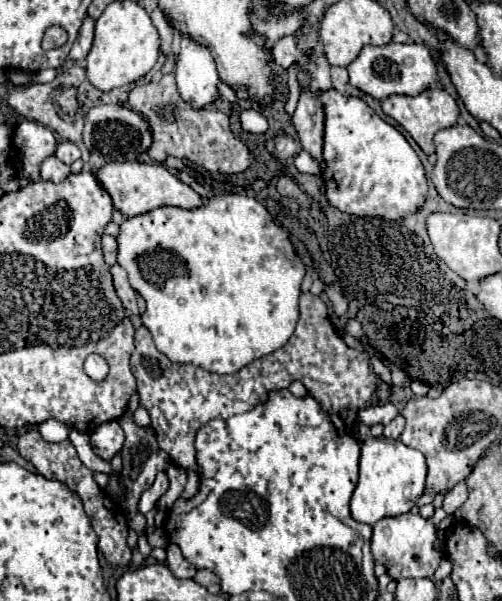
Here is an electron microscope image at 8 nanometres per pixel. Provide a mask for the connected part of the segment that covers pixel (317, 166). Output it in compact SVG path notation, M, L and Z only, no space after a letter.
M299 152L295 158L295 166L305 174L321 174L321 162L317 162L309 152Z

